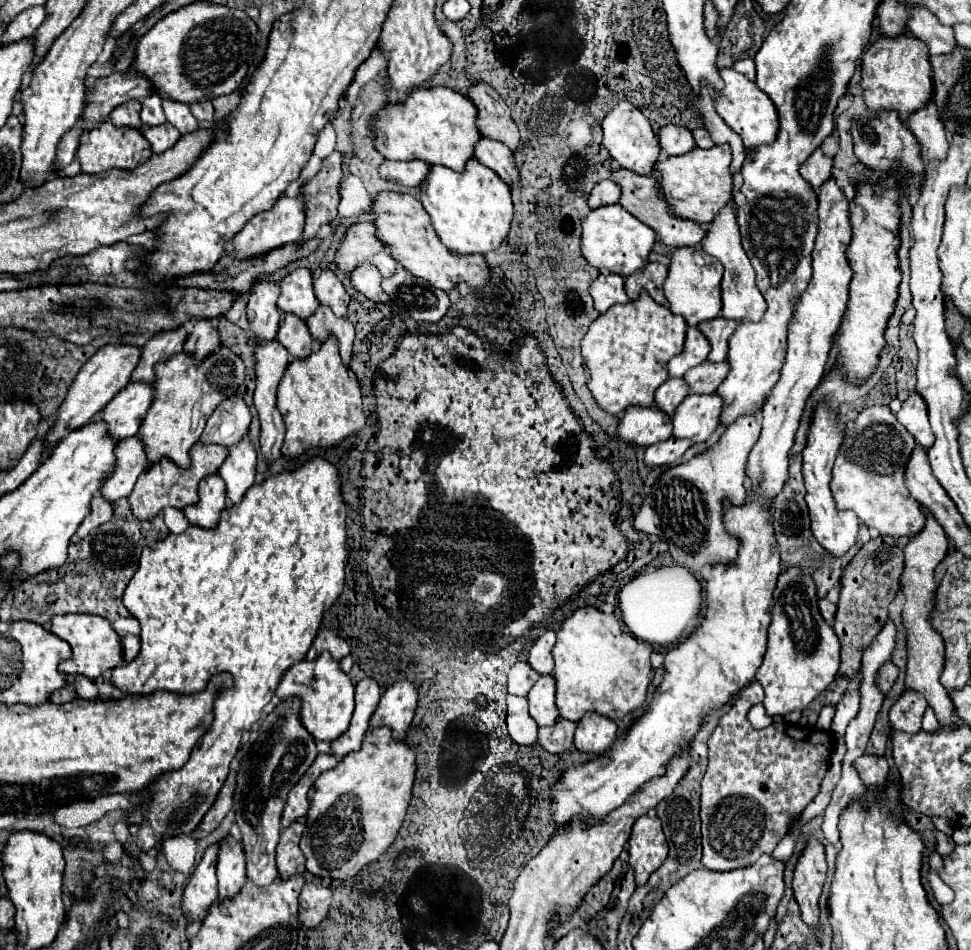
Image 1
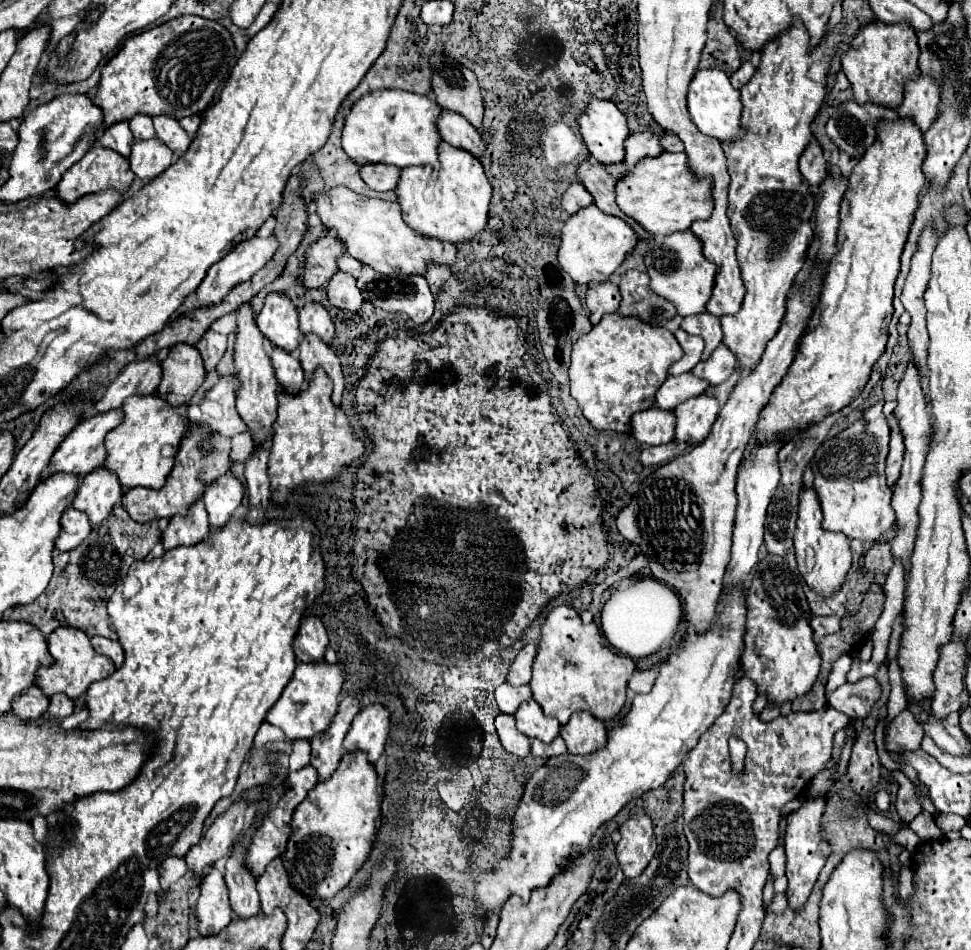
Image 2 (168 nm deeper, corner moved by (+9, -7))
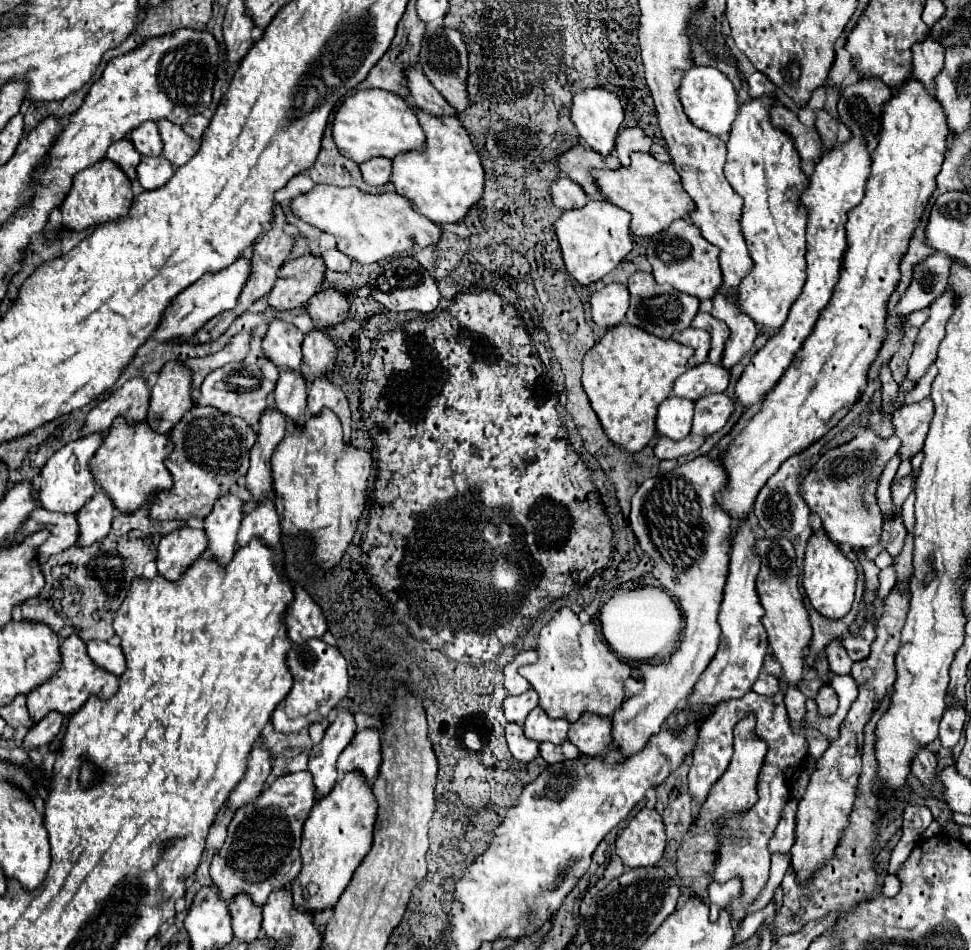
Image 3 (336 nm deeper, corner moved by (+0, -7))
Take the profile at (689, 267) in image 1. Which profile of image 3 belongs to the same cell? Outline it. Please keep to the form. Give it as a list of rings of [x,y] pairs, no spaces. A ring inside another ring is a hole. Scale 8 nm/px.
[[[675,220],[661,236],[651,236],[647,246],[647,260],[653,268],[653,276],[657,284],[671,284],[679,292],[695,296],[699,300],[713,298],[717,288],[721,286],[721,268],[717,260],[719,252],[713,244],[703,240],[699,228],[693,226],[691,220]]]

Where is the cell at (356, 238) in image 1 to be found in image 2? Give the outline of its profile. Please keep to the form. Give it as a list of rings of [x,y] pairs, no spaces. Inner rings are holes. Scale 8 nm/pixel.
[[[324,236],[310,246],[306,252],[306,288],[322,288],[338,272],[336,260],[346,252],[344,244],[336,236]]]

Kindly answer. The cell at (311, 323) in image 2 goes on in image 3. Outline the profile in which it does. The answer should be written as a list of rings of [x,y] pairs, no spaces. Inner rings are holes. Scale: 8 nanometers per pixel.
[[[311,330],[303,340],[303,368],[301,374],[307,384],[321,376],[329,376],[335,366],[335,344],[321,330]]]

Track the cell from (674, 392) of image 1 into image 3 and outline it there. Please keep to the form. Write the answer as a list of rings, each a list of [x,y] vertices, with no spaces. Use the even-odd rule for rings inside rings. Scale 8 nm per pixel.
[[[703,362],[695,366],[695,370],[687,370],[681,378],[675,380],[673,394],[687,398],[687,400],[699,400],[701,396],[725,392],[729,384],[729,370],[721,364],[709,364]]]

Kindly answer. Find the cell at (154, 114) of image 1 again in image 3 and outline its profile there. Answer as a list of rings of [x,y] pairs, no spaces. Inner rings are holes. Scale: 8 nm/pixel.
[[[145,122],[139,128],[135,128],[129,134],[129,140],[141,156],[159,156],[163,150],[155,122]]]

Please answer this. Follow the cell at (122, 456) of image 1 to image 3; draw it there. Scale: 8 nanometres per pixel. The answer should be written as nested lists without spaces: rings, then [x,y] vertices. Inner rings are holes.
[[[97,490],[97,494],[77,512],[77,524],[81,526],[77,546],[89,546],[105,538],[111,530],[113,510],[113,502],[107,498],[107,494],[103,490]]]

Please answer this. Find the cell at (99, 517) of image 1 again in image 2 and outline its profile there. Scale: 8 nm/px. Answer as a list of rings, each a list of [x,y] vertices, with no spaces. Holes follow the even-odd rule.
[[[70,506],[62,516],[62,534],[56,540],[56,550],[68,552],[76,548],[84,538],[88,538],[90,532],[92,532],[92,526],[88,516],[84,516],[84,512]]]

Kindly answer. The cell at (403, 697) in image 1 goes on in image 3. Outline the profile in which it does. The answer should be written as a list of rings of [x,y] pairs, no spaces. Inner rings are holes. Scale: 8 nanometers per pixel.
[[[365,728],[357,732],[351,744],[341,752],[337,760],[339,780],[347,772],[361,772],[367,782],[375,780],[377,770],[381,764],[381,746],[379,746],[379,732],[373,728]]]

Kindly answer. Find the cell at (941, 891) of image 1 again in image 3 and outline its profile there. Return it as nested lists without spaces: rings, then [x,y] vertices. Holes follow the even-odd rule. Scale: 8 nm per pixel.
[[[887,874],[885,876],[885,882],[883,882],[883,888],[881,888],[881,894],[887,896],[887,898],[893,898],[899,890],[901,890],[901,882],[897,880],[897,876]]]

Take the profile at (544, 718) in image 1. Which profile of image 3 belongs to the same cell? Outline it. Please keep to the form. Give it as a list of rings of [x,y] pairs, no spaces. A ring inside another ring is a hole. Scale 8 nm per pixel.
[[[539,706],[529,712],[525,724],[525,736],[535,742],[553,742],[561,744],[567,740],[567,730],[569,724],[565,720],[553,720],[549,718]]]

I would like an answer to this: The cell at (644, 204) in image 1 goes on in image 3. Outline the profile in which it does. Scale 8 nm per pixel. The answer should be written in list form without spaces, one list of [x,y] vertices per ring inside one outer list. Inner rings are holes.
[[[577,144],[577,146],[569,148],[567,152],[563,152],[563,154],[559,156],[559,162],[557,162],[557,164],[559,164],[561,172],[563,172],[567,178],[571,178],[573,182],[577,182],[577,184],[585,190],[585,194],[587,194],[589,198],[593,198],[593,200],[597,200],[597,196],[599,196],[599,198],[603,198],[603,196],[601,196],[601,192],[597,190],[595,180],[591,178],[589,170],[591,170],[591,168],[609,168],[609,170],[615,170],[615,168],[621,166],[619,160],[617,160],[613,154],[601,156],[599,152],[593,152],[593,150],[585,148],[583,144]]]

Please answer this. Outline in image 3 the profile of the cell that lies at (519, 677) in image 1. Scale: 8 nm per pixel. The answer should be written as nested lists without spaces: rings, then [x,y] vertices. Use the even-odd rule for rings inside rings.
[[[529,688],[525,694],[519,694],[519,696],[507,696],[503,702],[507,720],[515,722],[515,724],[523,724],[527,714],[535,706],[537,706],[537,692],[533,688]]]

